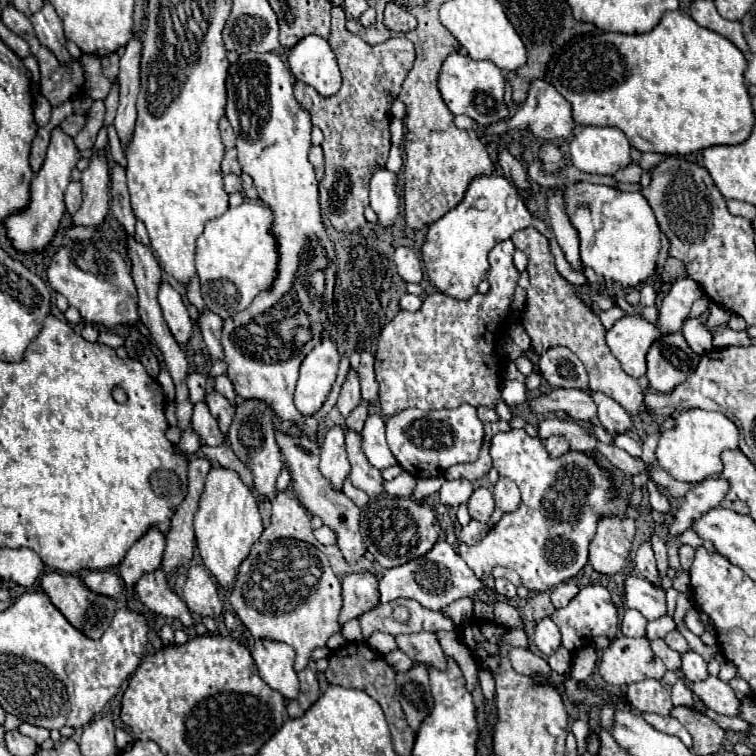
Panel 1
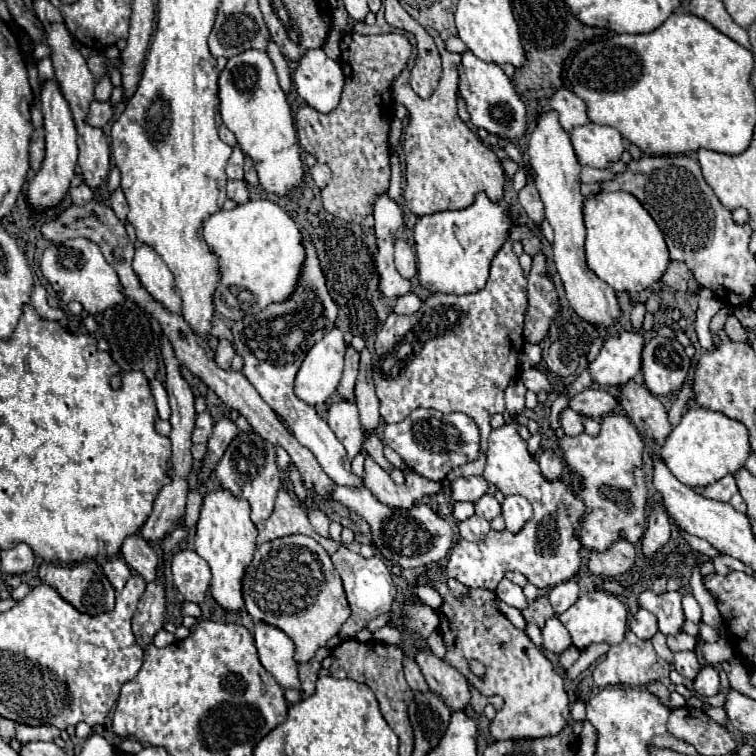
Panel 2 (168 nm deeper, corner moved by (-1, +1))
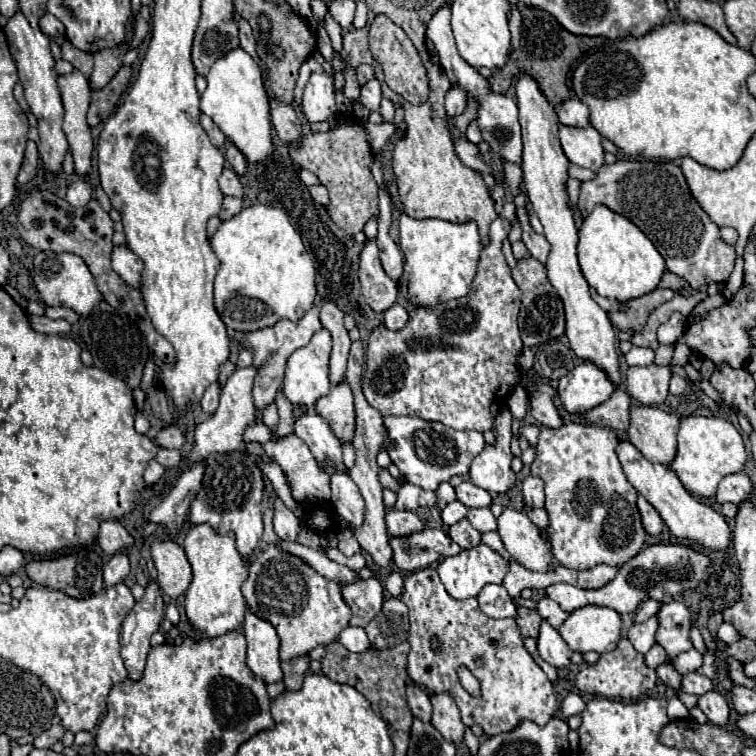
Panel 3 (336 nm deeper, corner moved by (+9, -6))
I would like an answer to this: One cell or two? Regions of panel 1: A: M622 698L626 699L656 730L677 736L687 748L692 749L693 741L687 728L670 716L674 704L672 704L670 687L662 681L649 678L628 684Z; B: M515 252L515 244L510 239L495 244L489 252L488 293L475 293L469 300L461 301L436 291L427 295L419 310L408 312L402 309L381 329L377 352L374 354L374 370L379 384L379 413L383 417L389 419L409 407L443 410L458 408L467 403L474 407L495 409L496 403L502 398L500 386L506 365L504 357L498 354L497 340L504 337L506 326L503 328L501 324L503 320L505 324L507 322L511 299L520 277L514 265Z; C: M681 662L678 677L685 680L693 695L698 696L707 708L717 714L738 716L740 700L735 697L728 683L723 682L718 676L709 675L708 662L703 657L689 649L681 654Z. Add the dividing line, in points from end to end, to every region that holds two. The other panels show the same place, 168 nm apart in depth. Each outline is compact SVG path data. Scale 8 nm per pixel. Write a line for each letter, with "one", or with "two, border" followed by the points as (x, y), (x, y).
A: two, border (638, 711), (652, 712), (663, 716), (669, 715)
B: one
C: two, border (680, 670), (693, 681), (710, 675)

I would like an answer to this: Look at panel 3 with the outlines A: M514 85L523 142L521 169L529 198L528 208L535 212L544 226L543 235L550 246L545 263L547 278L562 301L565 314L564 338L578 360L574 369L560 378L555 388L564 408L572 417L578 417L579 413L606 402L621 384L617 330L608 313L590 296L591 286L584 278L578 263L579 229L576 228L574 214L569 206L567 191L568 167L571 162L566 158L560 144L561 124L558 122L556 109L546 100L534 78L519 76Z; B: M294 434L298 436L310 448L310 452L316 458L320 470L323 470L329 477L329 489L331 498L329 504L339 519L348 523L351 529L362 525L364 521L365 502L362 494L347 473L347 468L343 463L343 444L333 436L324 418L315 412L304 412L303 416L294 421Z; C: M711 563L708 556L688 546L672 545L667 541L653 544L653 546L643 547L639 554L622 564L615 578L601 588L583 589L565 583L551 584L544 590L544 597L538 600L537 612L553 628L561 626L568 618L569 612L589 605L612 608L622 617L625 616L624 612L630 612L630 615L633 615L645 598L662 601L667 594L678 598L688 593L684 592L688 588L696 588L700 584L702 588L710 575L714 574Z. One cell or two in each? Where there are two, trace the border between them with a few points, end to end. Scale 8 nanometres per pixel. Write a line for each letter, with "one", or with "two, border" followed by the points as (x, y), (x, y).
A: two, border (578, 360), (595, 362), (616, 387)
B: two, border (319, 465), (326, 459), (329, 459), (340, 471), (346, 473)
C: two, border (545, 594), (557, 603), (568, 612)

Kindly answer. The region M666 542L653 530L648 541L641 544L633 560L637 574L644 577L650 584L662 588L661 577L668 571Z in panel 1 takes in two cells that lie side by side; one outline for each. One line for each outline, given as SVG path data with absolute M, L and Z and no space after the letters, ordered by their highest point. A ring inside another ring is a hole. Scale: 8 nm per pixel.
M654 530L650 533L648 541L652 544L653 554L656 558L658 575L663 577L666 575L666 571L668 571L666 542L663 538L661 538L661 536L659 536L659 534L656 534Z
M646 541L637 549L634 556L634 564L636 565L637 574L644 577L650 584L662 588L661 577L658 575L656 558L653 554L652 544Z

